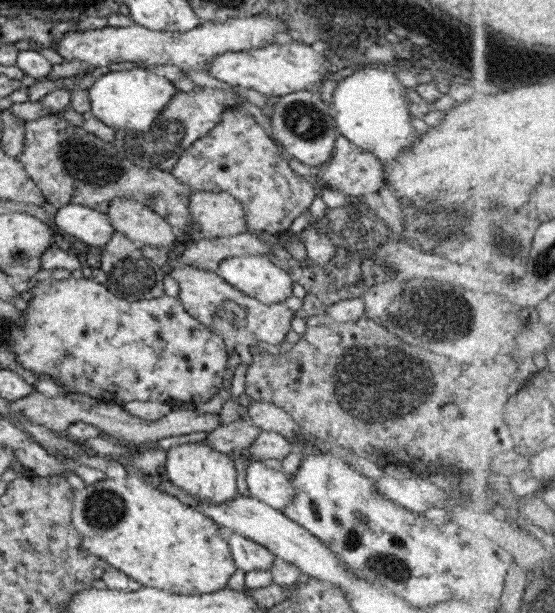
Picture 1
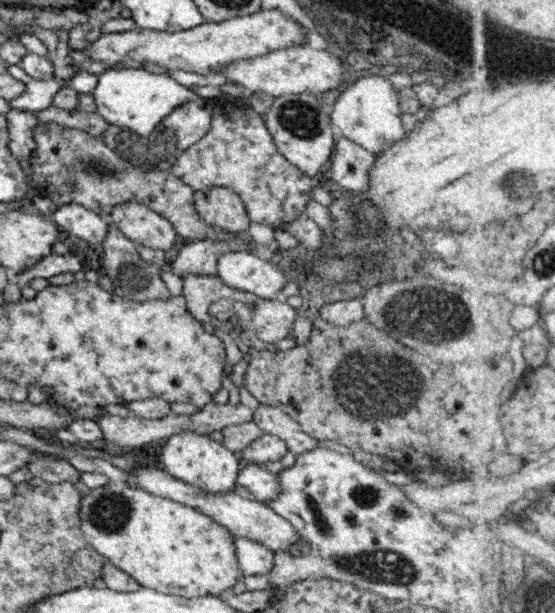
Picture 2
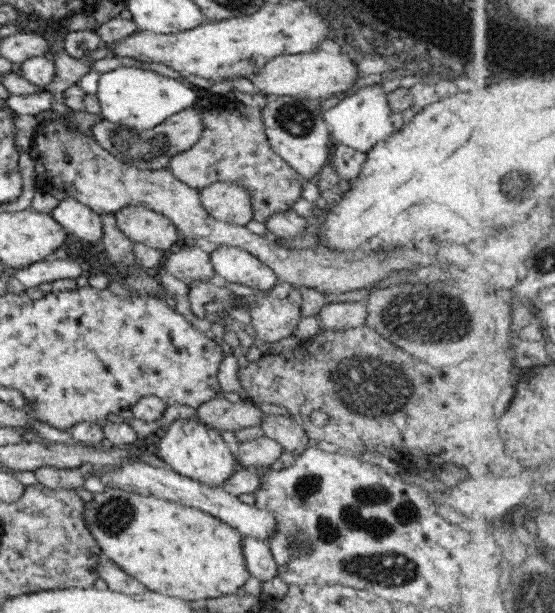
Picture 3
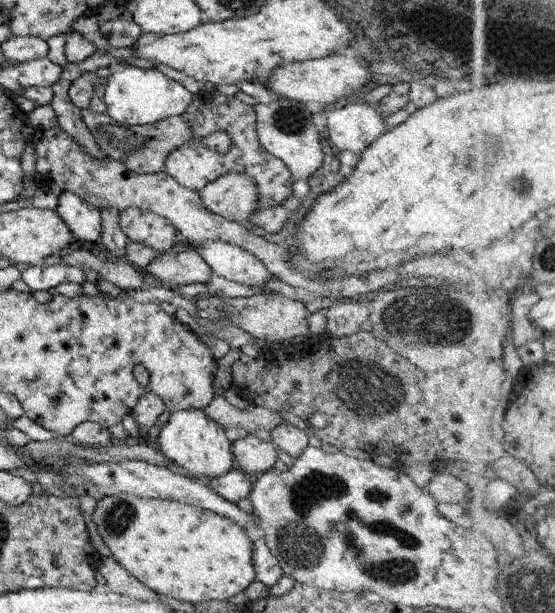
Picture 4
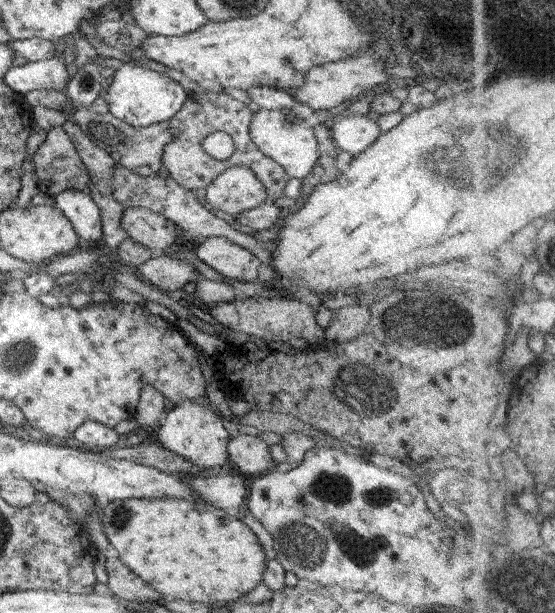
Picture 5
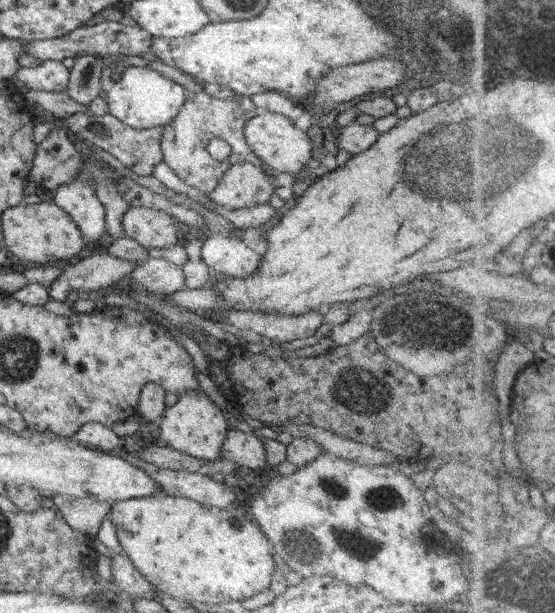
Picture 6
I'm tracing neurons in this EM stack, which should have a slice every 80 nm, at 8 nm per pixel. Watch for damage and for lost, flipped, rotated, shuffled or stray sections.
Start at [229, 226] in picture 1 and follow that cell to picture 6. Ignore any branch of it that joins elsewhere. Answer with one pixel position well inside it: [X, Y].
[244, 185]

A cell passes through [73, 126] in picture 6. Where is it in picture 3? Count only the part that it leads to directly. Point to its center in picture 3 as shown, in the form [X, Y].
[145, 150]

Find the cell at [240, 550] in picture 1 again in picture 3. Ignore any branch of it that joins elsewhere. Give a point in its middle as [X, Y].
[259, 561]

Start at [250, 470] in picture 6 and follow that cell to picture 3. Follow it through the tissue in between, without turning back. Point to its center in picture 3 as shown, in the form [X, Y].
[261, 453]

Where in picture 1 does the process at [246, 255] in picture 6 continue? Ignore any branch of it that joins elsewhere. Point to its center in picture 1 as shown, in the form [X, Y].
[253, 276]

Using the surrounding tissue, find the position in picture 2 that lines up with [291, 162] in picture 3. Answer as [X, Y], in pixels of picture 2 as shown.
[291, 162]

